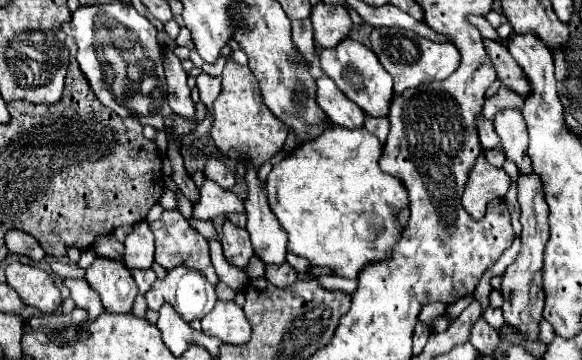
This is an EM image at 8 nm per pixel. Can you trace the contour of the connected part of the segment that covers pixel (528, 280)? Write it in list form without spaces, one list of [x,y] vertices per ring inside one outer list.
[[[518,172],[518,202],[522,208],[520,222],[522,222],[522,250],[512,266],[506,268],[502,276],[502,294],[504,294],[504,320],[518,328],[524,338],[538,338],[538,322],[542,320],[544,308],[544,290],[542,290],[542,262],[544,262],[544,246],[548,240],[548,204],[544,200],[544,182],[536,172],[524,176]]]

